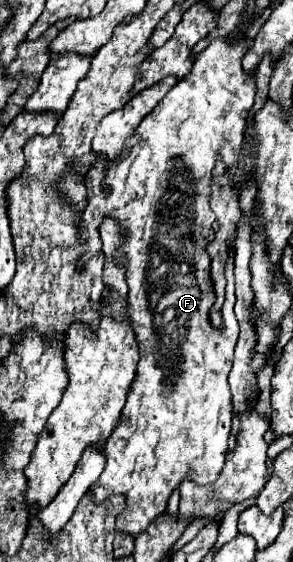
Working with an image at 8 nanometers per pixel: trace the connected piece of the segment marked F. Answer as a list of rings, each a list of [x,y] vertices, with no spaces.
[[[213,40],[195,60],[193,64],[193,70],[189,72],[189,76],[185,76],[185,80],[177,82],[173,90],[167,92],[165,100],[161,100],[161,104],[137,126],[135,130],[135,136],[137,136],[137,142],[135,146],[129,150],[127,158],[123,158],[121,162],[113,164],[113,168],[109,170],[109,180],[107,184],[111,186],[111,194],[109,196],[95,196],[87,202],[87,210],[85,210],[85,222],[89,220],[89,214],[103,214],[103,216],[113,216],[117,220],[121,220],[121,224],[125,226],[127,230],[127,242],[125,242],[125,248],[121,248],[121,254],[125,252],[127,256],[127,264],[129,264],[129,272],[127,272],[127,284],[129,284],[129,310],[123,308],[123,302],[119,298],[113,296],[111,300],[111,306],[109,306],[109,314],[111,316],[117,316],[117,320],[123,320],[125,314],[133,320],[133,330],[137,332],[137,342],[141,342],[141,360],[137,364],[137,376],[131,384],[131,392],[127,396],[127,402],[125,402],[125,408],[123,408],[123,414],[121,416],[129,416],[129,420],[119,420],[113,434],[109,436],[107,440],[107,446],[105,446],[105,454],[107,454],[107,466],[105,466],[105,472],[101,474],[101,480],[97,484],[93,484],[91,488],[91,498],[95,504],[101,504],[103,500],[107,500],[109,496],[113,494],[123,494],[125,496],[125,502],[127,502],[127,508],[119,514],[117,518],[117,530],[123,532],[123,534],[129,534],[133,538],[137,538],[139,534],[143,534],[147,530],[147,526],[157,518],[161,516],[165,510],[167,510],[167,500],[171,496],[171,492],[175,488],[181,486],[181,482],[185,480],[193,480],[201,486],[211,486],[215,484],[217,476],[221,474],[221,468],[225,464],[225,452],[227,452],[227,438],[229,438],[229,430],[231,430],[231,392],[229,392],[229,382],[227,382],[227,376],[231,372],[231,362],[233,362],[233,350],[235,350],[235,342],[239,338],[239,324],[237,324],[237,318],[235,318],[235,312],[233,312],[233,306],[235,306],[235,278],[233,278],[233,258],[235,254],[231,252],[229,254],[229,260],[225,264],[225,278],[229,280],[227,282],[227,294],[225,294],[225,304],[223,304],[223,328],[217,328],[211,324],[209,320],[209,314],[211,314],[211,308],[215,304],[215,286],[213,286],[213,280],[211,280],[211,256],[207,252],[207,244],[213,240],[215,236],[215,230],[213,230],[213,222],[215,222],[215,216],[213,216],[213,210],[209,206],[209,198],[211,198],[211,186],[213,186],[213,168],[215,168],[215,162],[223,160],[223,164],[229,166],[229,176],[233,178],[235,172],[237,172],[237,160],[239,160],[239,154],[241,154],[241,148],[243,148],[243,134],[245,134],[245,118],[249,116],[249,110],[253,106],[253,98],[255,98],[255,80],[249,80],[249,76],[245,76],[243,68],[241,68],[241,56],[243,52],[249,48],[249,44],[229,44],[227,40]]]

